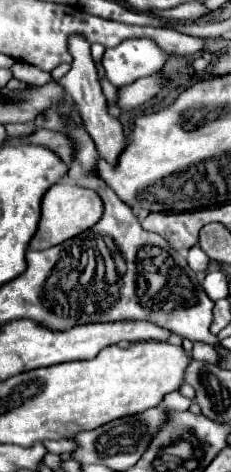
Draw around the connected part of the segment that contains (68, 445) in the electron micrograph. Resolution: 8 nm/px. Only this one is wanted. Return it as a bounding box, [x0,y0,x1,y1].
[43,439,77,455]

